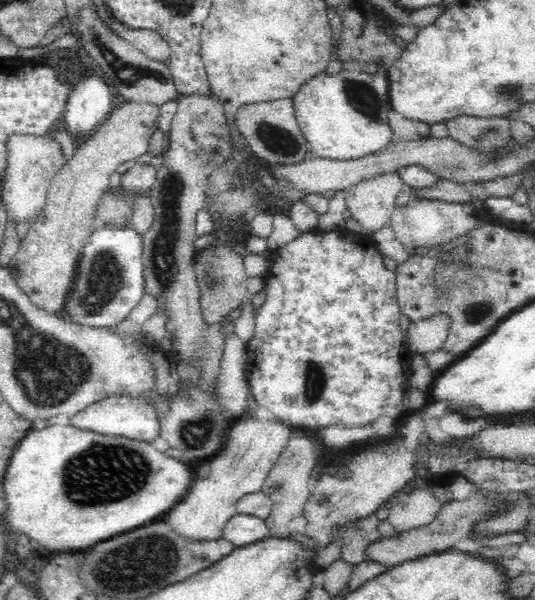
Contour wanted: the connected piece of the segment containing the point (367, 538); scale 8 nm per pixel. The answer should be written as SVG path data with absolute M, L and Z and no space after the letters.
M378 517L360 519L357 528L353 532L346 532L342 540L341 558L342 561L354 567L366 561L366 548L379 540L381 535L378 531Z

